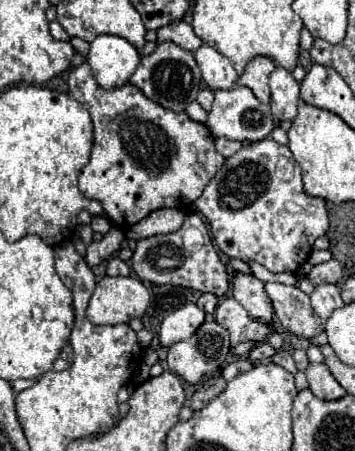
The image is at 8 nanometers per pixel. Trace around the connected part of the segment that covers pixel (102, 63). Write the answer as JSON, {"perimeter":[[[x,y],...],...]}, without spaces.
{"perimeter":[[[102,34],[96,36],[90,44],[86,60],[92,68],[98,86],[110,90],[120,88],[130,80],[140,62],[140,54],[128,40],[120,36]]]}

